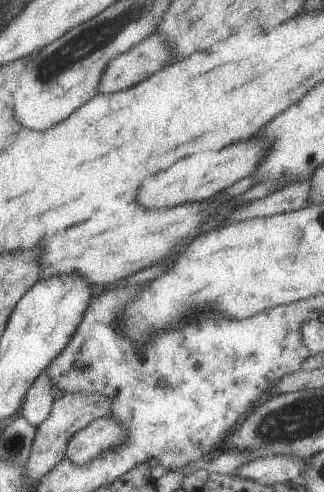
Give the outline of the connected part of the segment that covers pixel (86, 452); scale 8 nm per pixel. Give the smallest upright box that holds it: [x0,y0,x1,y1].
[64,418,125,465]

